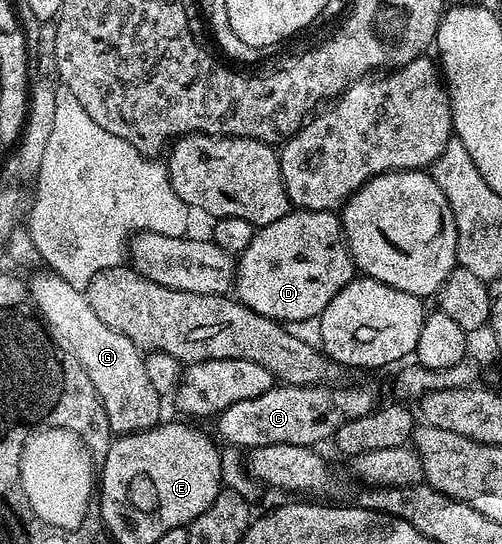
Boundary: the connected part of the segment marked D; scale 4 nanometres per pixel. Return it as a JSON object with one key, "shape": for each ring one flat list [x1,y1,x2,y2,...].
{"shape":[[294,208,283,219,275,219,275,223,260,226,254,232,251,243,235,261,235,297,245,308,259,315,269,317,273,321,286,322,293,320,320,317,321,313,348,281,355,276,353,258,345,246,341,232,341,221,336,212,324,209]]}

